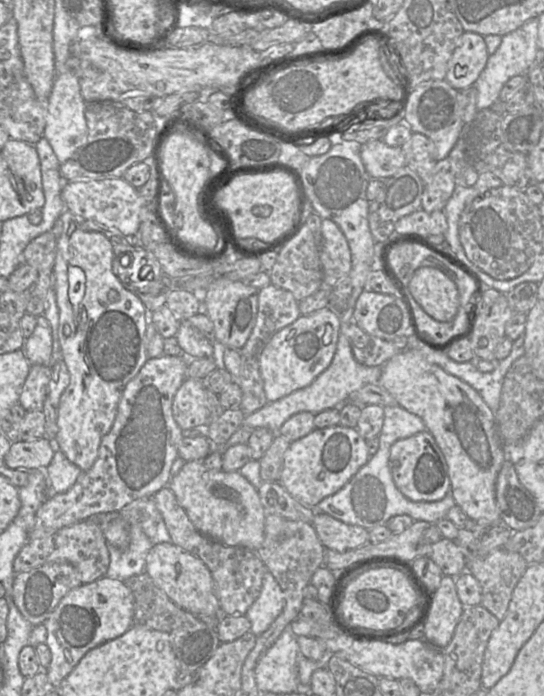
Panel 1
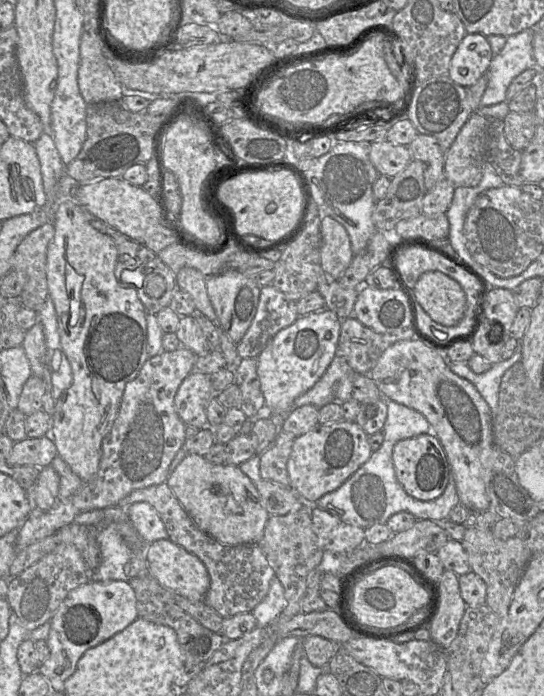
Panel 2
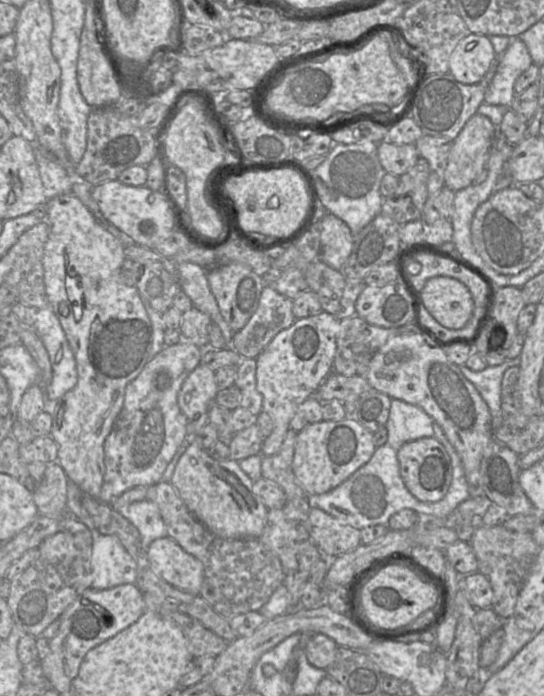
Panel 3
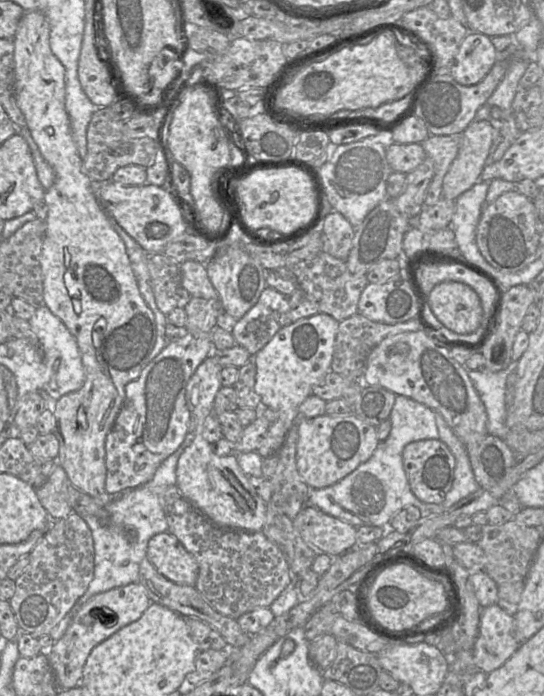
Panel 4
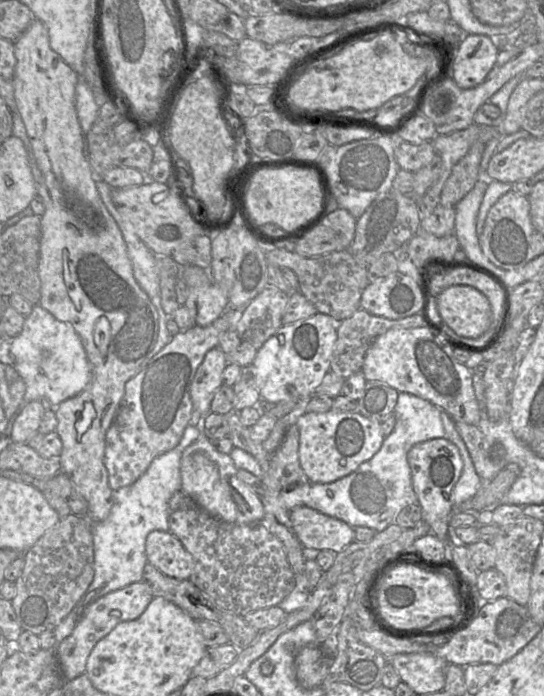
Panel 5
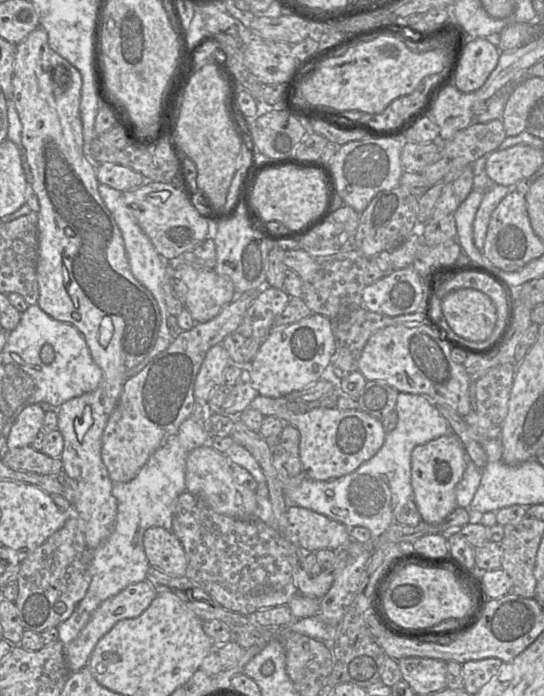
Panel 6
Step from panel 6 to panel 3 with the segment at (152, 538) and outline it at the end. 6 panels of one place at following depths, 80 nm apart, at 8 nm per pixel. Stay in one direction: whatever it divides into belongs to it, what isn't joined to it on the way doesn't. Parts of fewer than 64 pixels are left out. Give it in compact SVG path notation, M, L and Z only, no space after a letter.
M166 536L152 541L147 548L151 569L171 586L199 595L204 579L203 564Z

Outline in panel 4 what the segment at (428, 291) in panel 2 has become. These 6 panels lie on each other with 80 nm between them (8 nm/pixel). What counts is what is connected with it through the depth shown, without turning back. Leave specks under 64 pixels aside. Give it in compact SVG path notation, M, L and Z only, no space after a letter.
M445 281L437 284L432 291L427 294L424 292L424 299L427 310L436 318L444 327L457 334L470 334L480 325L483 315L483 308L478 294L467 284L455 281Z

